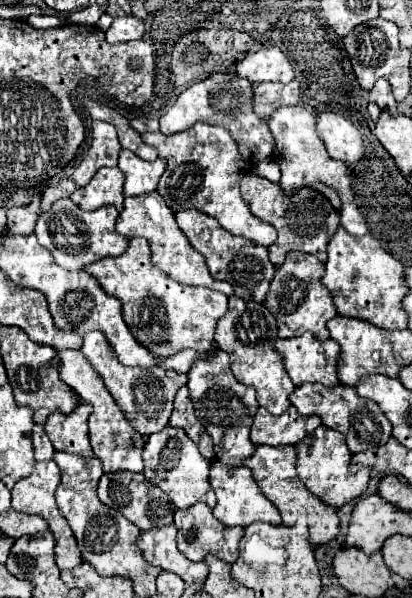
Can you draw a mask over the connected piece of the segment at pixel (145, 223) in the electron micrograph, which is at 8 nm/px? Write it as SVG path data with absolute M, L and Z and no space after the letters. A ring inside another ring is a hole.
M157 192L143 194L137 198L125 198L125 208L117 218L115 230L127 238L135 238L135 236L147 238L149 248L151 248L151 262L159 270L167 272L173 280L189 284L189 286L205 286L205 288L223 292L227 296L233 294L233 286L211 278L205 258L189 244L189 240L185 238L185 234L181 232L181 228L175 222L175 214L171 212L171 208L165 204L165 200Z

